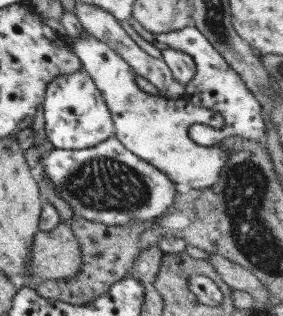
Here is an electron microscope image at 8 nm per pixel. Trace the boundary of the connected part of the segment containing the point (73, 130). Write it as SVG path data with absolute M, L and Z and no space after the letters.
M80 67L72 75L60 75L46 85L44 107L44 135L52 149L92 149L102 141L114 137L114 125L110 111L102 99L102 93L94 87L88 73Z

